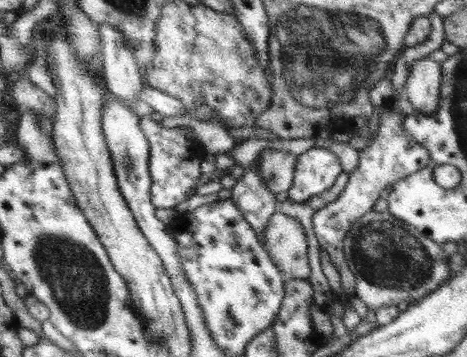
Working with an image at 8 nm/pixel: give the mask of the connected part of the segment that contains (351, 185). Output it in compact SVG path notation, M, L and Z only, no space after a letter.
M391 101L389 104L389 113L385 113L385 115L380 118L379 128L377 128L379 132L377 132L377 136L375 136L373 143L367 146L364 152L359 153L360 160L356 170L348 173L348 184L345 186L343 192L341 192L341 195L337 198L337 200L331 202L331 204L327 204L325 207L318 209L312 216L311 222L313 222L313 228L315 236L319 242L319 246L329 253L331 262L333 262L333 265L335 265L335 268L340 274L341 286L352 296L355 295L355 286L357 286L357 284L355 284L356 278L353 276L353 273L351 273L351 270L348 268L344 258L344 236L351 230L353 223L365 216L365 213L369 213L369 211L373 210L375 202L380 198L380 194L385 188L389 187L389 185L393 185L399 180L402 180L402 178L413 174L414 172L421 171L428 164L428 151L424 147L420 147L415 144L404 130L403 124L405 118L406 115L403 111L399 111L399 109L394 108Z

